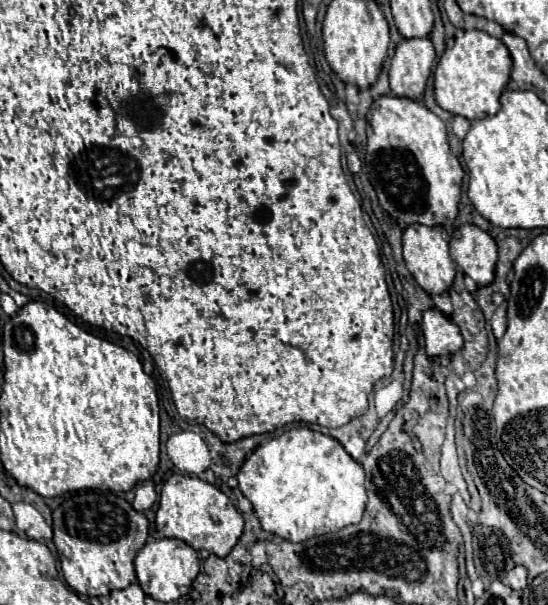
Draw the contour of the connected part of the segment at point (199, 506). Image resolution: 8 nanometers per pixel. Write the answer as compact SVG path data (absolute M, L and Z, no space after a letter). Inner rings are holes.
M172 475L160 493L160 507L156 511L156 529L170 539L180 539L196 551L208 551L218 557L226 557L242 535L244 519L234 503L214 485L190 477Z

